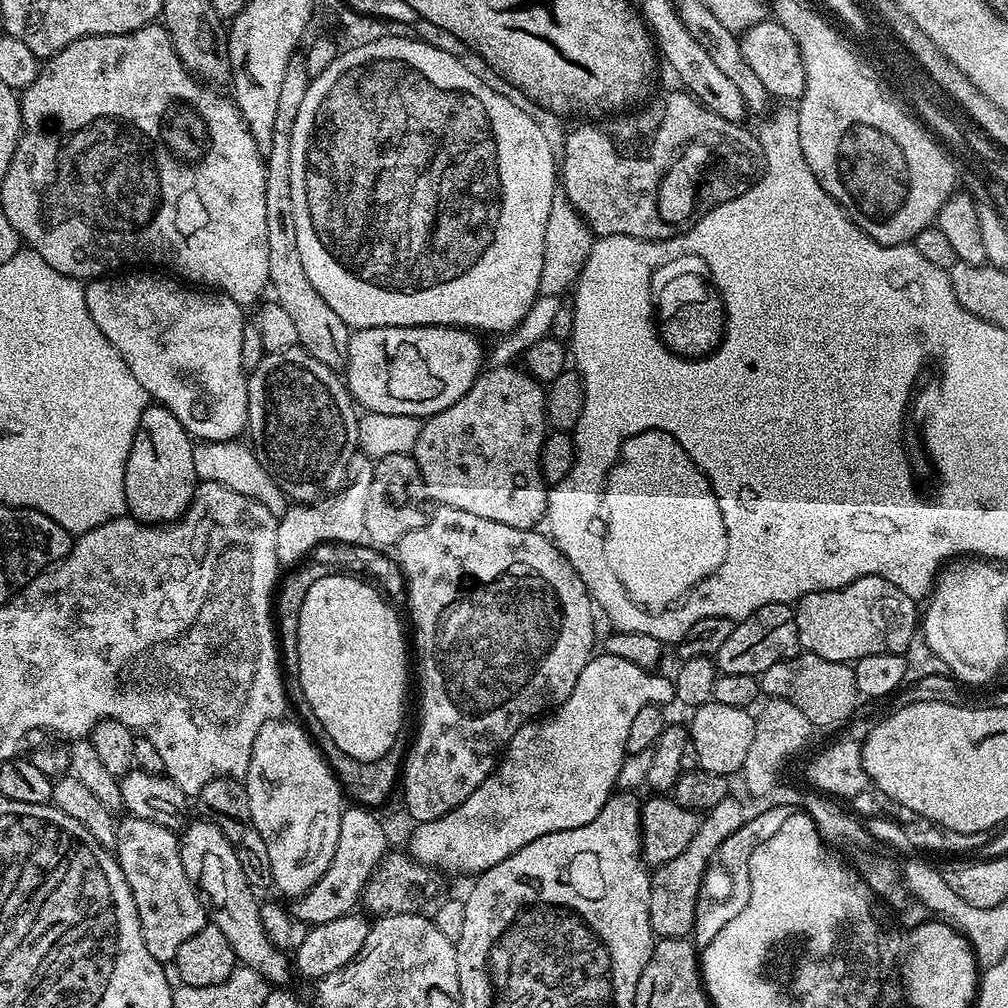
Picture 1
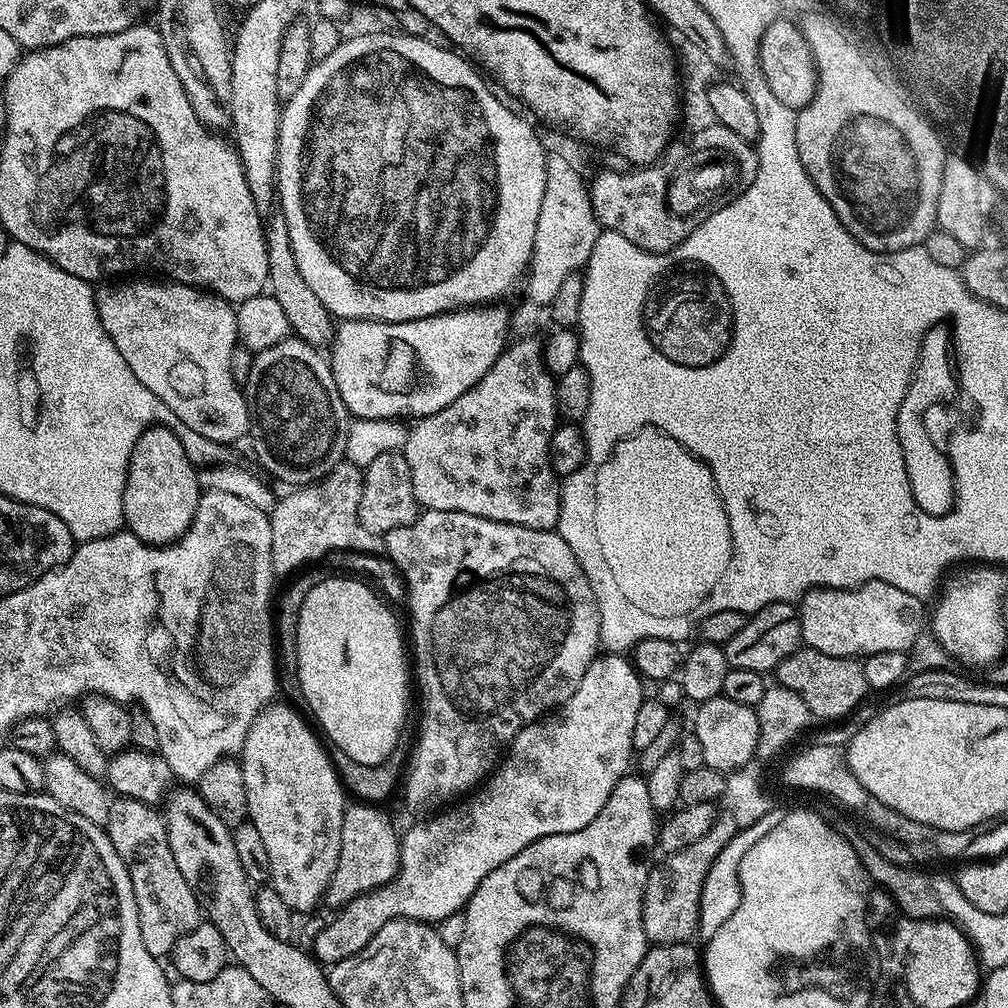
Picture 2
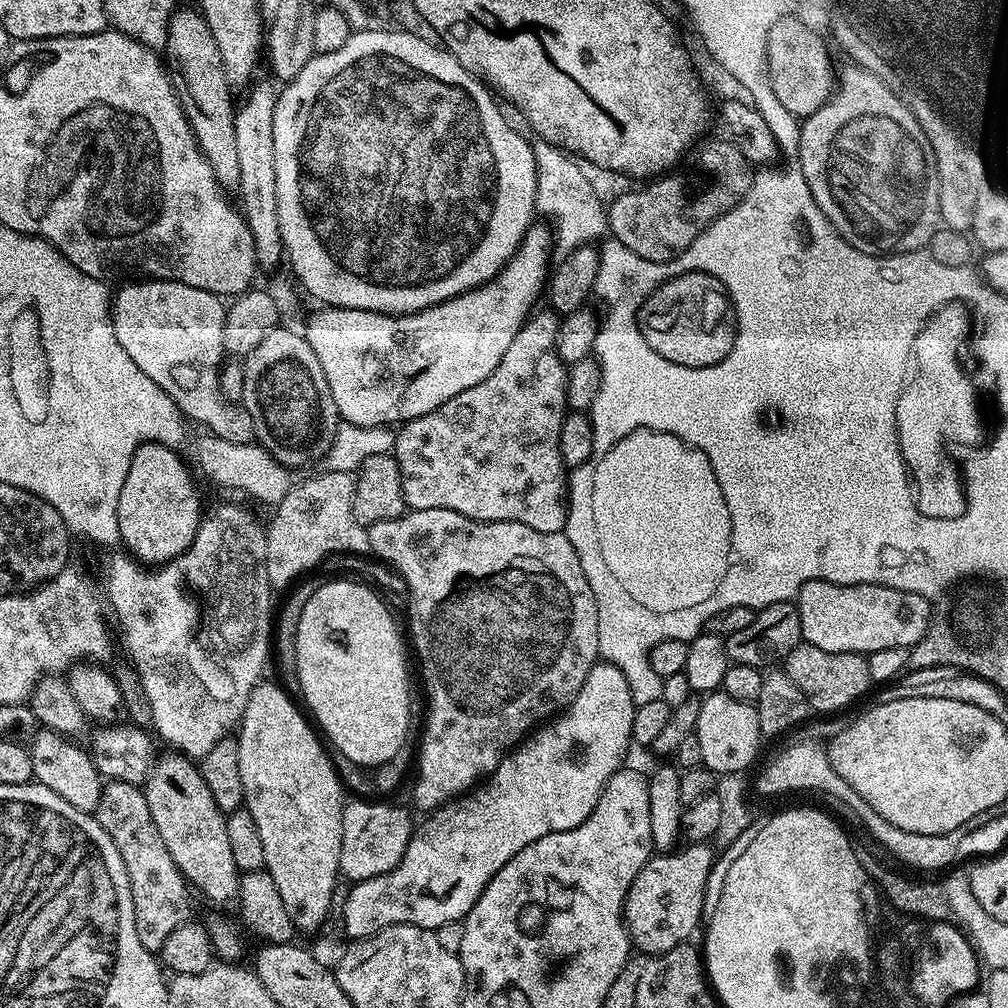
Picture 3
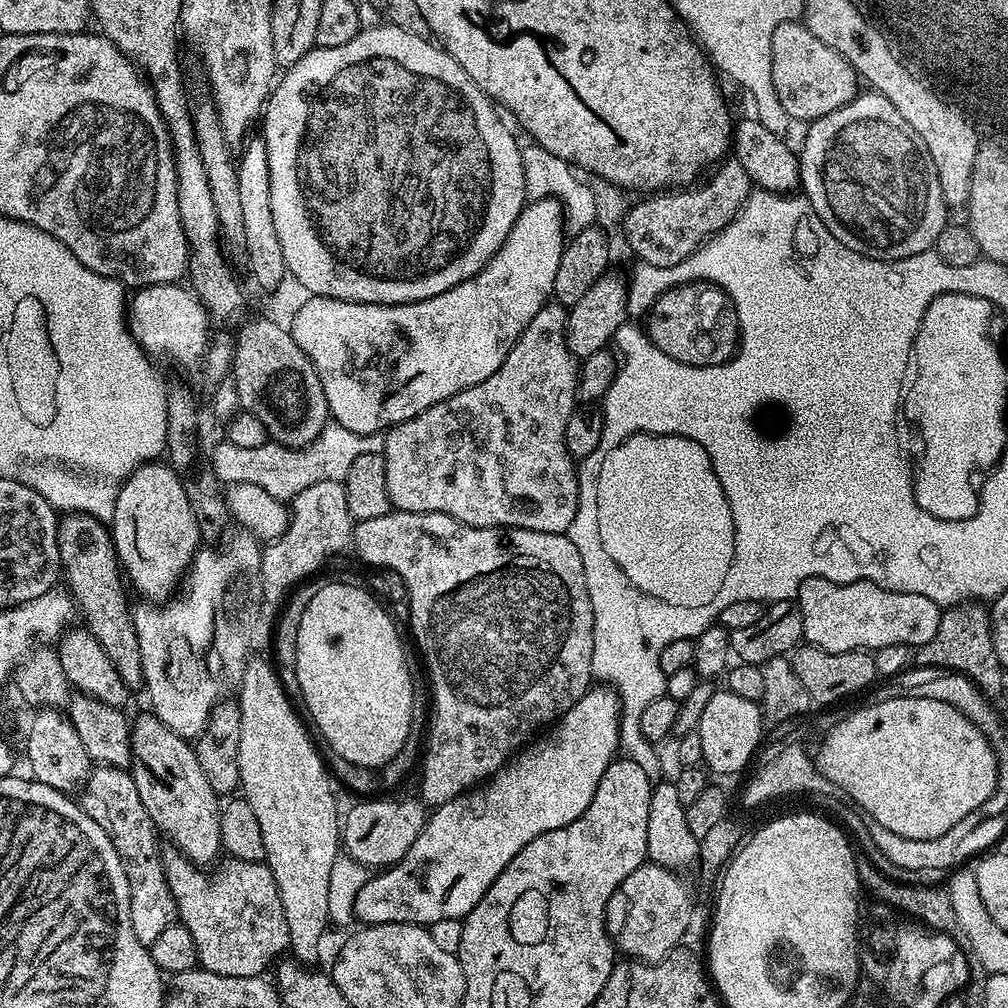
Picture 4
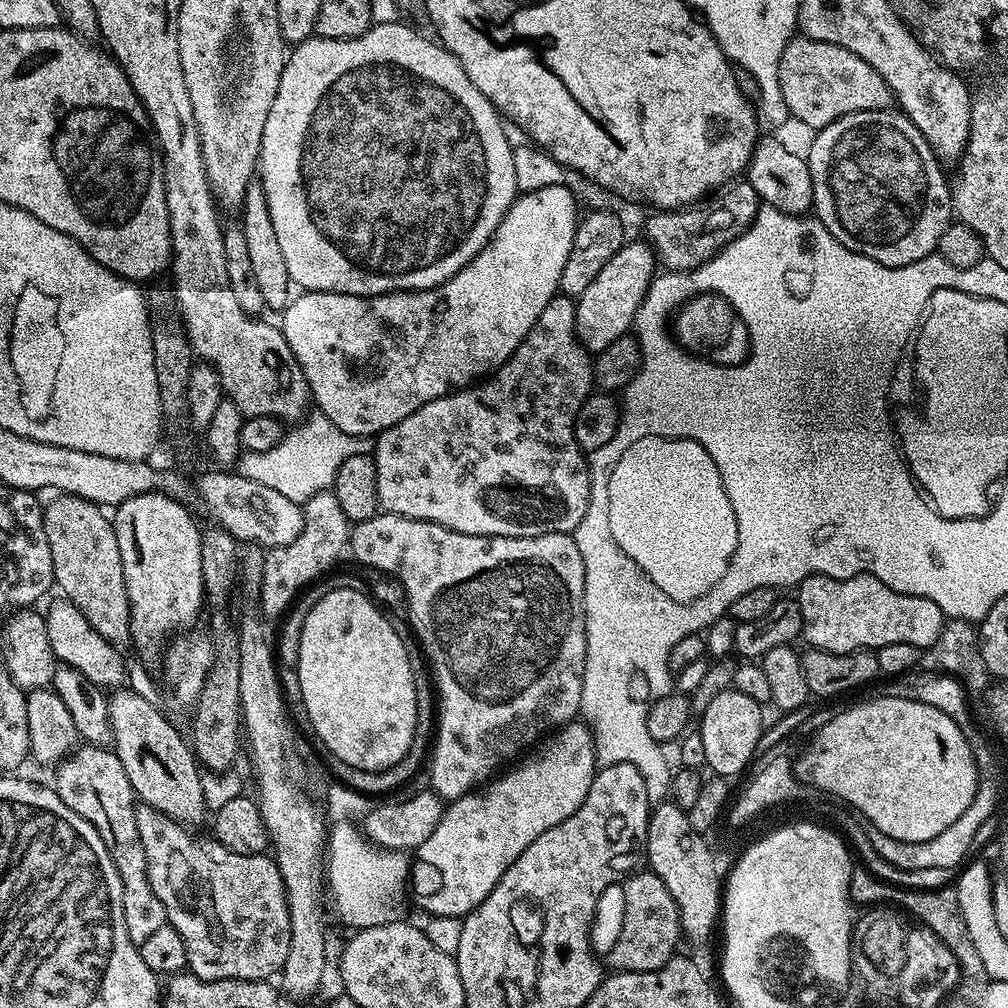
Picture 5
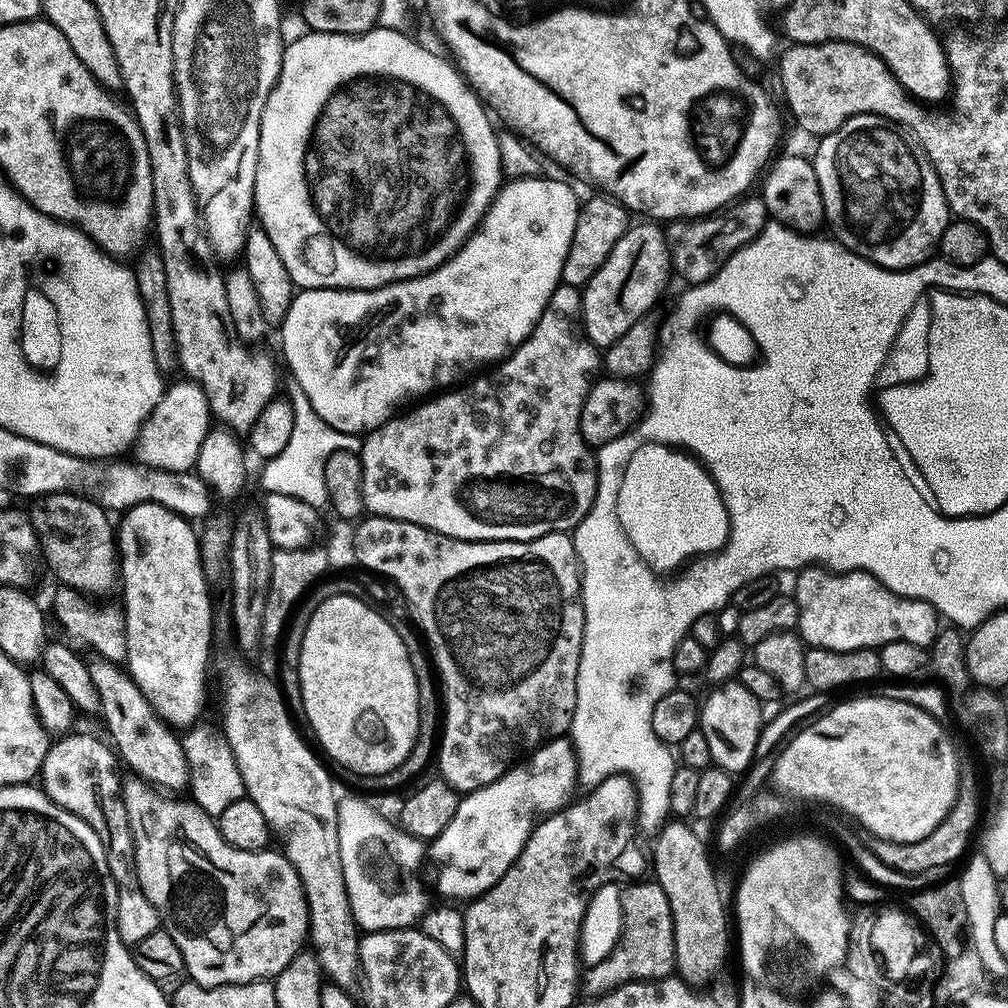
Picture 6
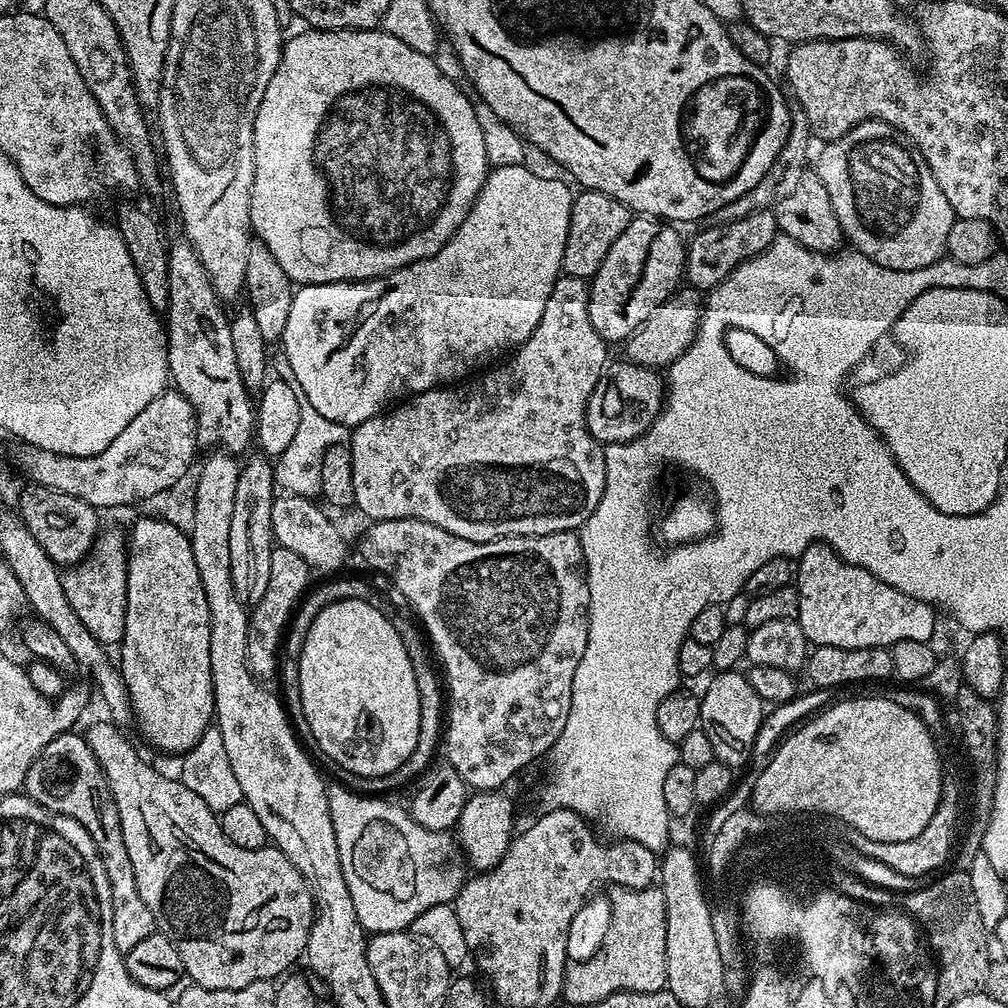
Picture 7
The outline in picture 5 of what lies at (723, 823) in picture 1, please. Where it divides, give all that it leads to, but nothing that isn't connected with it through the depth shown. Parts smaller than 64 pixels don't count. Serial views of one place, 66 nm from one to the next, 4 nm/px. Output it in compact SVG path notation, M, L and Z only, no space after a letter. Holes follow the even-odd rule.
M637 871L623 881L624 917L620 920L620 933L608 952L609 969L618 972L649 972L662 967L671 956L677 955L676 943L682 940L680 930L680 911L666 890L666 882L652 871ZM640 872L640 873L639 873ZM637 875L637 876L636 876ZM658 890L658 904L656 904ZM660 958L660 960L656 960Z

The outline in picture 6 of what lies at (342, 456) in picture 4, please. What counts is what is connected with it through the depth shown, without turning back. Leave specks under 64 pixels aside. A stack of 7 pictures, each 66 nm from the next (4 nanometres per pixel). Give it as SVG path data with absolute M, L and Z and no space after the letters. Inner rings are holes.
M306 394L300 396L300 404L296 408L294 434L290 434L290 442L274 459L267 461L260 472L260 484L265 493L290 494L290 498L298 498L312 508L320 510L328 504L326 490L326 462L338 451L359 453L362 443L359 435L334 430L318 414L314 414L314 406L310 406L310 398Z

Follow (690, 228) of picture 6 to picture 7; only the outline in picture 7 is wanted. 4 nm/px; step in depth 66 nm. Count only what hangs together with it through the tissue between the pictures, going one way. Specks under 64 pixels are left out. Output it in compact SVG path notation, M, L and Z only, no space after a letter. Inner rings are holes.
M771 207L760 209L748 217L737 221L726 222L713 228L701 227L701 232L693 240L689 239L684 253L684 275L687 287L697 288L702 294L707 294L717 288L740 261L762 254L774 242L778 234L776 213Z

